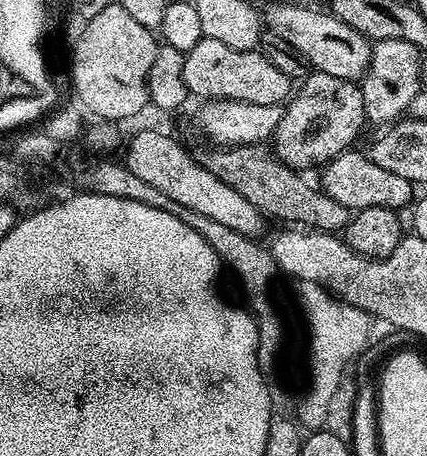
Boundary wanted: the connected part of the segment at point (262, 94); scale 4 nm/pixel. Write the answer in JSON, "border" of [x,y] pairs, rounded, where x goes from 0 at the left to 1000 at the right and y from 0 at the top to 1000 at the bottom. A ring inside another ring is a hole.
{"border":[[[473,79],[447,110],[433,116],[429,180],[438,180],[445,213],[464,221],[548,219],[597,232],[665,230],[681,211],[681,178],[663,154],[651,154],[609,110],[550,110],[504,83]]]}

